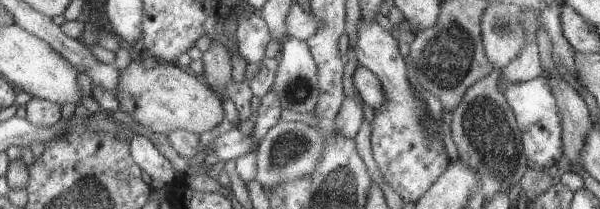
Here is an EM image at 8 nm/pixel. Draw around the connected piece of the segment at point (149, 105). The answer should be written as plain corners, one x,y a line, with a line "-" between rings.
131,60
125,69
119,71
114,95
120,103
120,109
127,111
139,125
152,129
155,133
167,135
170,130
187,130
201,135
219,125
226,117
222,101
209,89
204,80
178,63
161,62
155,68
147,69
141,60

